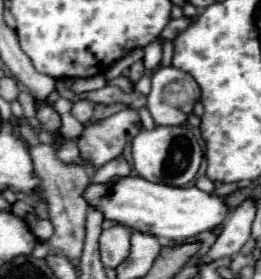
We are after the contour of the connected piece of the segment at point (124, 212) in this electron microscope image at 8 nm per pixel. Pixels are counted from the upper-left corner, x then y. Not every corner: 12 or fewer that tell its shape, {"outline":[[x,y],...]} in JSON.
{"outline":[[139,176],[91,182],[105,220],[175,242],[227,218],[217,196]]}

